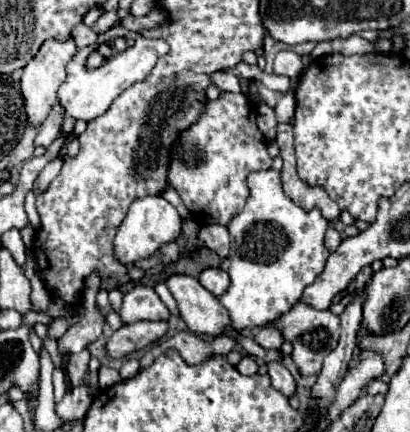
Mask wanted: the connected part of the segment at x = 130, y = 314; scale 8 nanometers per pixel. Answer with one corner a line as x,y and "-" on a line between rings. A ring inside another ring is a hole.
136,286
122,296
120,308
122,324
134,324
140,320
168,320
170,312
152,286

